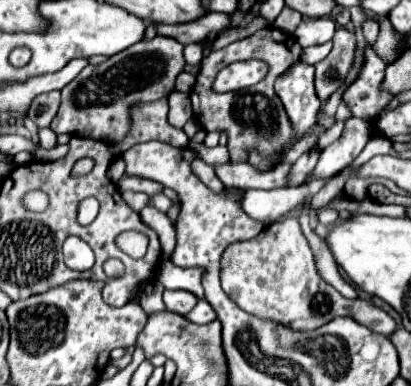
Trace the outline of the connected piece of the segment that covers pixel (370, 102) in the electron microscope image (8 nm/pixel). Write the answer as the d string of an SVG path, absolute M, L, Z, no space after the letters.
M365 46L363 56L365 56L363 68L359 76L347 86L343 100L353 116L363 120L373 120L375 114L379 114L381 108L387 106L387 100L391 100L391 94L379 90L387 64L375 54L371 46Z

